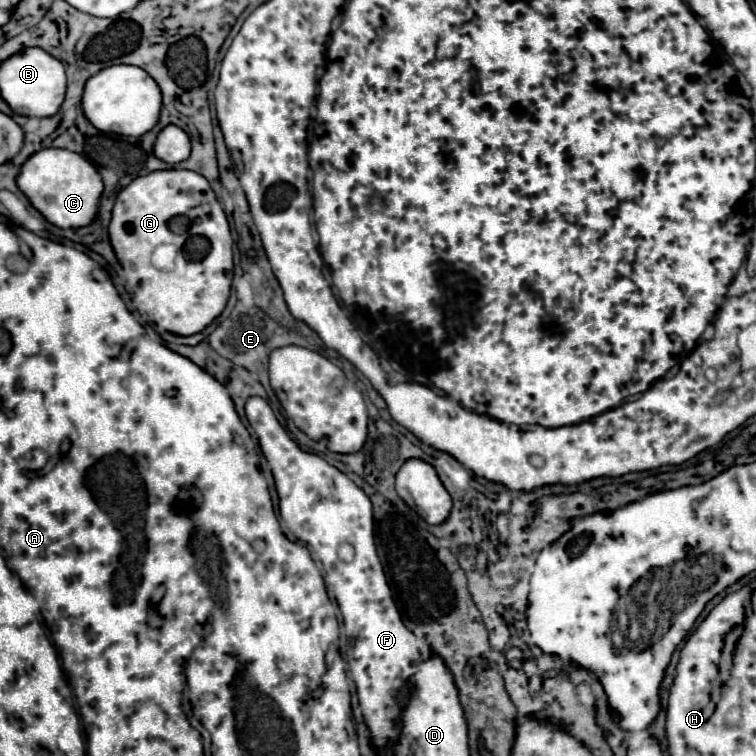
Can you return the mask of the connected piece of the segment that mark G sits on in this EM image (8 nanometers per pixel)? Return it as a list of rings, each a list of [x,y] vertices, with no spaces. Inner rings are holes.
[[[168,169],[136,177],[116,195],[108,235],[122,267],[124,259],[140,261],[132,263],[130,291],[140,309],[162,329],[176,335],[194,335],[224,311],[234,269],[234,241],[228,219],[210,183],[200,173]],[[192,237],[204,239],[204,261],[176,263],[176,269],[170,273],[158,271],[150,265],[150,255],[158,245],[174,243],[184,249]]]

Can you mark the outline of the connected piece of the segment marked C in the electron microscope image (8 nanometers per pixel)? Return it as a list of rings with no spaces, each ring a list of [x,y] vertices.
[[[40,149],[30,155],[20,167],[16,183],[32,207],[38,209],[48,223],[60,229],[88,225],[96,215],[98,199],[104,189],[96,167],[82,155],[68,149]]]

